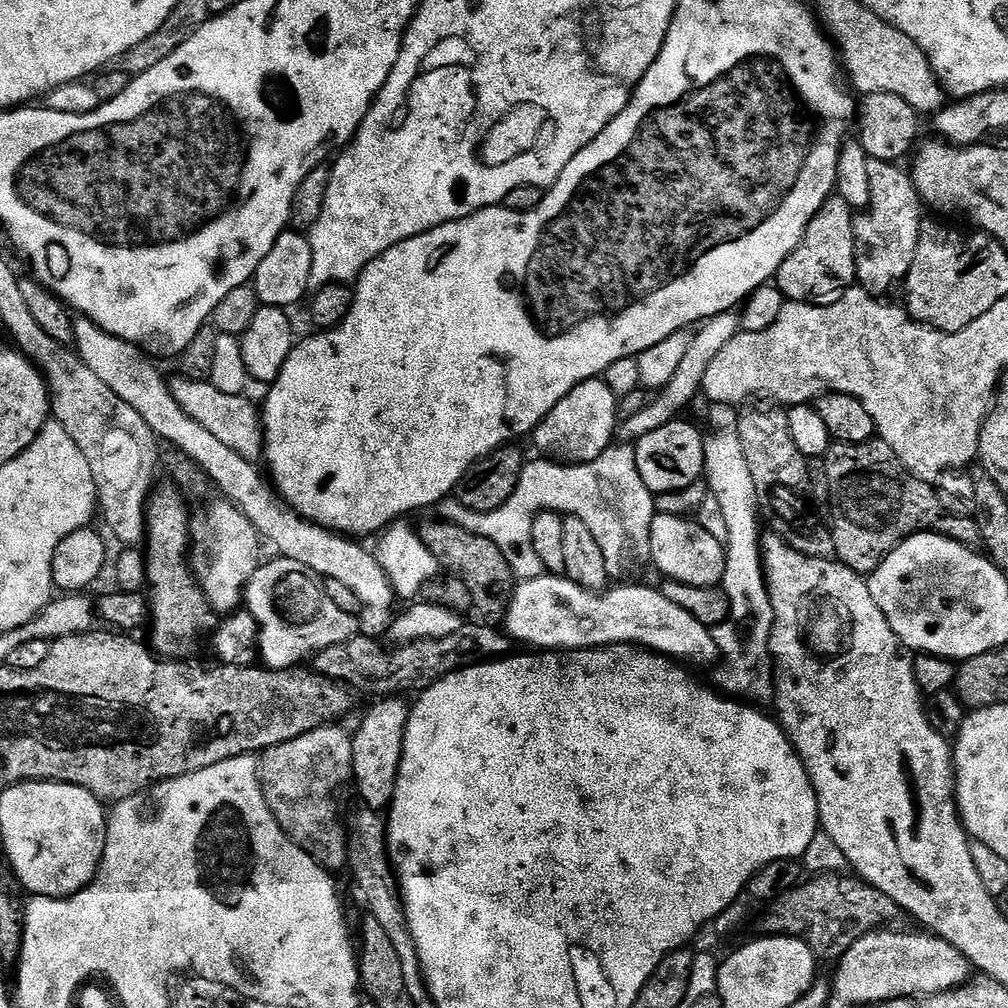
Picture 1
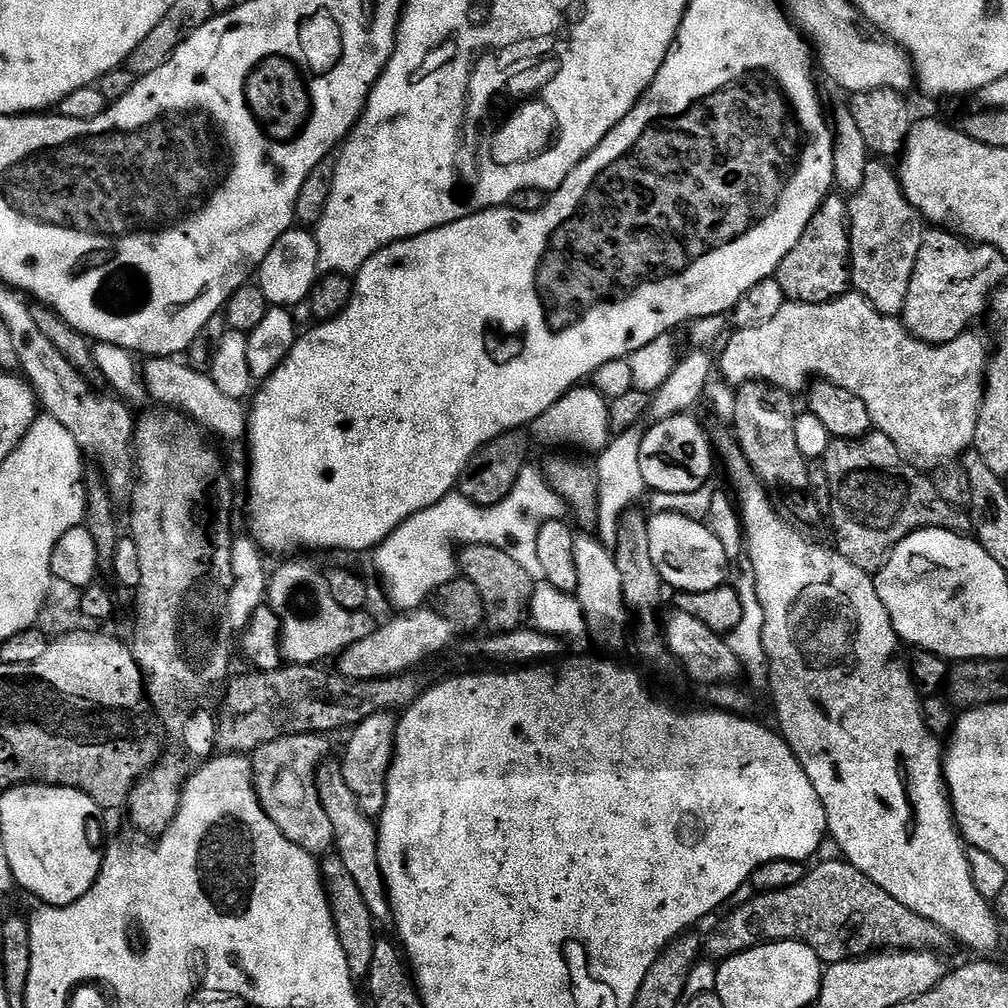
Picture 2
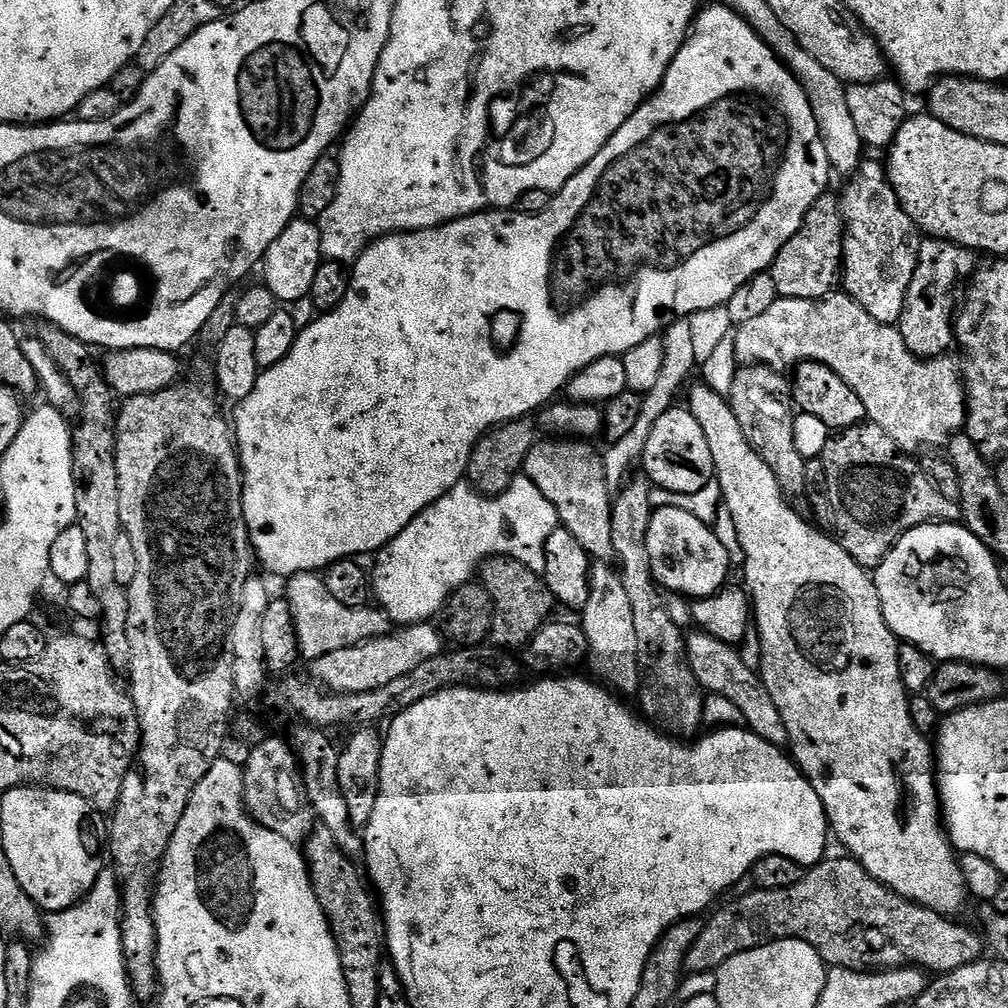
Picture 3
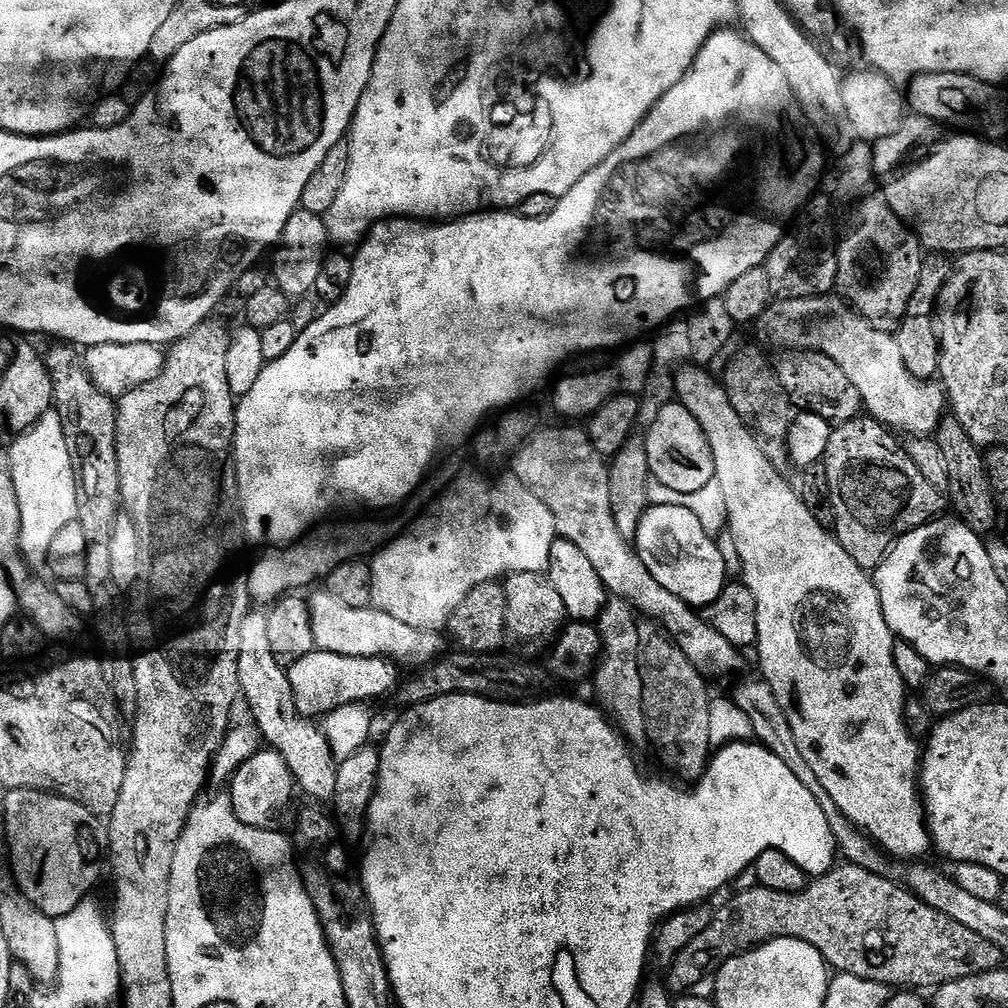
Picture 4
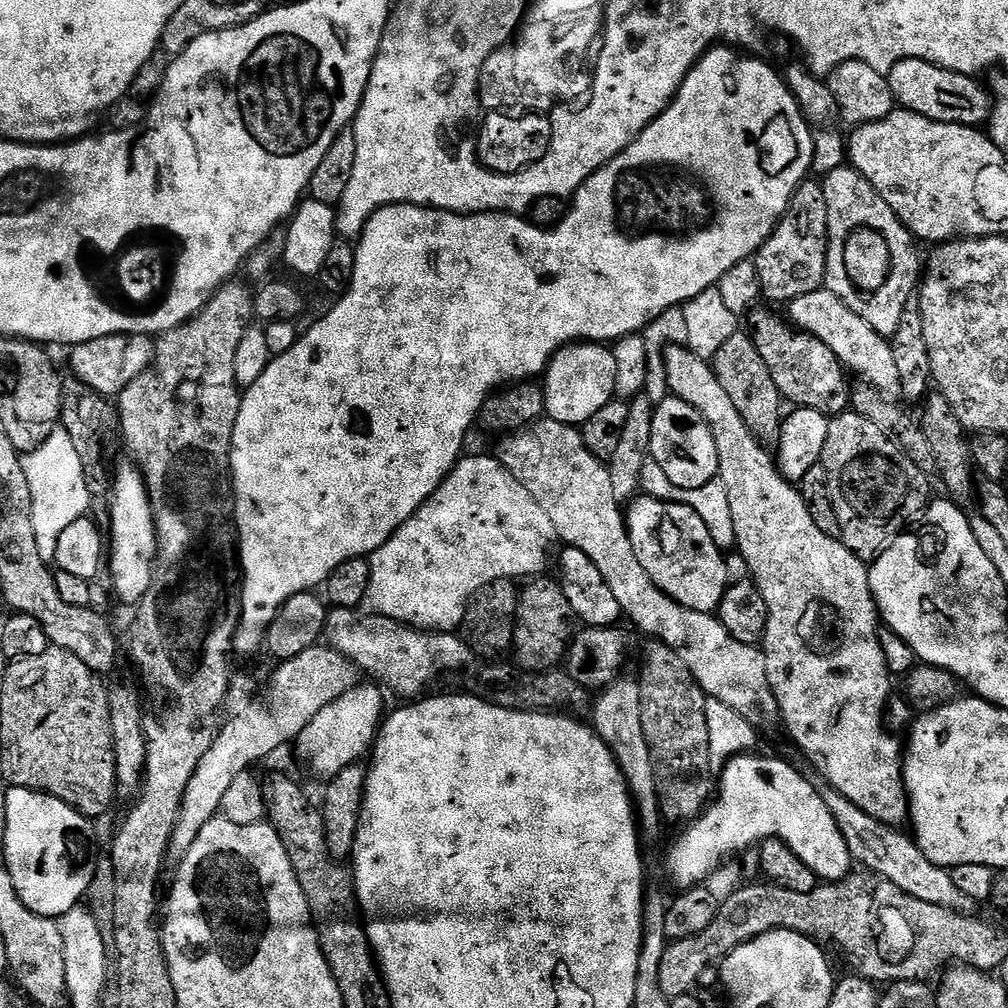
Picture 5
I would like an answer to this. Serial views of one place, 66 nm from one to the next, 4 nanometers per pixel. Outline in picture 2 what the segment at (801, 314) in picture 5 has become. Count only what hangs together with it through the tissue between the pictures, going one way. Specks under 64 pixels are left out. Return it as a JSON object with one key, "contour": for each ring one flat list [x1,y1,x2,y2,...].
{"contour":[[852,290,846,296,838,296,834,300,827,300,825,304,786,302,782,306,782,310,778,310,778,315,770,318,770,322,765,322,764,325,757,328,736,328,733,331,733,336,730,337,731,335,729,335,727,337,727,340,729,339,728,345,725,346,720,360,718,356,718,372,726,384,739,386,760,380,763,384,772,384,775,388,793,394,799,394,800,391,800,393,803,393,813,383,814,378,816,380,829,380,834,386,846,390,850,394,858,394,858,398,862,398,866,410,870,410,870,418,875,431,886,434,886,438,890,438,890,442,894,442,894,446,898,446,898,454,902,454,906,463,913,464,915,468,921,470,935,470,949,462,959,461,976,442,974,430,978,426,980,407,984,404,984,382,988,371,990,348,988,352,987,342,975,331,966,331,958,338,954,338,954,342,949,344,927,344,909,334,907,328,897,317,882,315,878,310,874,310,874,306,870,306,870,302,864,296]]}

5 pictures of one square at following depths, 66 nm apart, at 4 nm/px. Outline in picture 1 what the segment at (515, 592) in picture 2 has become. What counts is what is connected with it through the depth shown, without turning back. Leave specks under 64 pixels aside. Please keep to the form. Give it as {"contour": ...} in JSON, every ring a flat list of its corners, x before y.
{"contour":[[440,518,435,519,429,524,419,525,420,541,426,546,426,550,430,550,430,554,434,554,437,565,447,575,458,578,458,582,462,582,466,590,470,590,471,615,481,625,499,625,503,621,504,612,508,608,508,597,514,587,512,570,508,567,502,550,494,542,475,536,473,532,459,528,456,524,447,523]]}

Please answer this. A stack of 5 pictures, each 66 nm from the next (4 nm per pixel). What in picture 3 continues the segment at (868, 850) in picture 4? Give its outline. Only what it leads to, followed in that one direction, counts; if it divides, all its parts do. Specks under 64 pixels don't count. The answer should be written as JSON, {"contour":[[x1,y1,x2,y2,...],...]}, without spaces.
{"contour":[[699,630,689,631,686,636,688,649,688,661,694,670,694,678,698,678,700,687,705,693,713,696,725,696,742,710,744,724,751,731,761,736,766,742,770,742,776,748,784,750,789,747,786,734,786,722,782,722,782,714,778,714,778,706,774,706,774,698,770,698,770,690,766,690,764,680,759,671,752,668,739,656,733,645,722,642,710,634]]}

